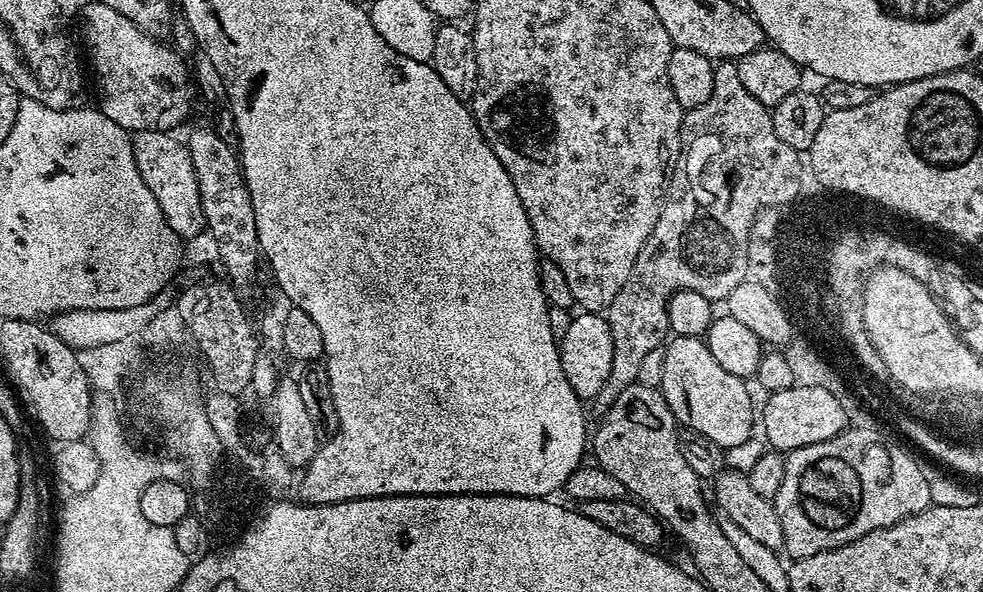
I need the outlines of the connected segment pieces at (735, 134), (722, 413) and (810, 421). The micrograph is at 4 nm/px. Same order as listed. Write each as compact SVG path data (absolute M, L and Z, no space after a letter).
M735 63L715 65L714 94L710 94L702 106L685 111L684 127L687 133L685 161L672 187L672 200L668 201L667 212L664 212L659 228L654 228L652 237L642 246L630 278L606 309L610 334L614 338L614 362L610 362L610 378L606 378L606 386L602 386L594 398L600 414L608 411L626 386L636 383L646 354L669 339L668 303L675 292L694 290L707 300L723 301L723 294L729 292L745 272L744 245L749 217L760 204L789 200L796 192L796 178L802 173L801 153L786 146L786 142L774 134L769 105L758 102L758 98L742 86Z
M672 336L667 341L664 348L662 382L659 389L663 392L677 425L690 431L696 431L725 450L739 446L754 436L754 430L752 430L752 396L744 384L747 383L741 377L728 373L716 361L714 354L710 354L707 343L701 337Z
M797 382L786 390L778 390L767 397L764 404L764 434L769 449L781 454L810 446L814 442L826 442L849 427L845 401L822 386L808 386Z

